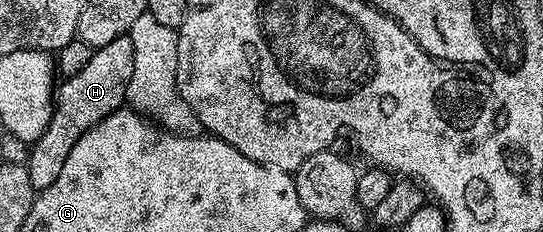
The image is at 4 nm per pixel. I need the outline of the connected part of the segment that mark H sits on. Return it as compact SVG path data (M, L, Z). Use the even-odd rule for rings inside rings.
M128 37L110 40L110 44L95 47L86 63L86 68L78 76L63 79L55 87L52 115L40 139L31 143L28 151L27 168L30 184L37 192L50 188L54 179L62 173L62 164L70 156L70 151L94 124L106 120L116 110L125 105L130 84L130 72L134 72L134 44Z

